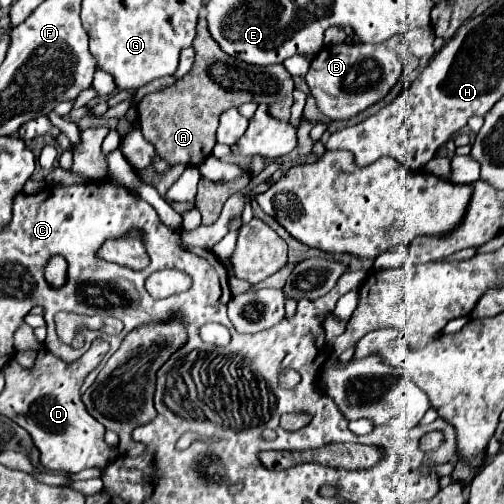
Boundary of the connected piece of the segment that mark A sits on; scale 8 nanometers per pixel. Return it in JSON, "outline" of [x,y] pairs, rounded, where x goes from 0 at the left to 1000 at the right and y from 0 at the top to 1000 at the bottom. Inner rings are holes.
{"outline":[[[395,34],[391,69],[383,77],[387,121],[383,137],[347,161],[347,169],[296,185],[272,208],[276,248],[284,236],[284,268],[300,276],[315,308],[331,315],[339,327],[395,327],[399,315],[419,308],[427,284],[427,256],[435,228],[454,212],[474,212],[482,204],[526,204],[534,212],[534,228],[554,240],[573,240],[573,220],[581,208],[581,157],[573,141],[558,129],[486,129],[438,101],[438,93],[423,81],[411,62],[411,38]]]}

